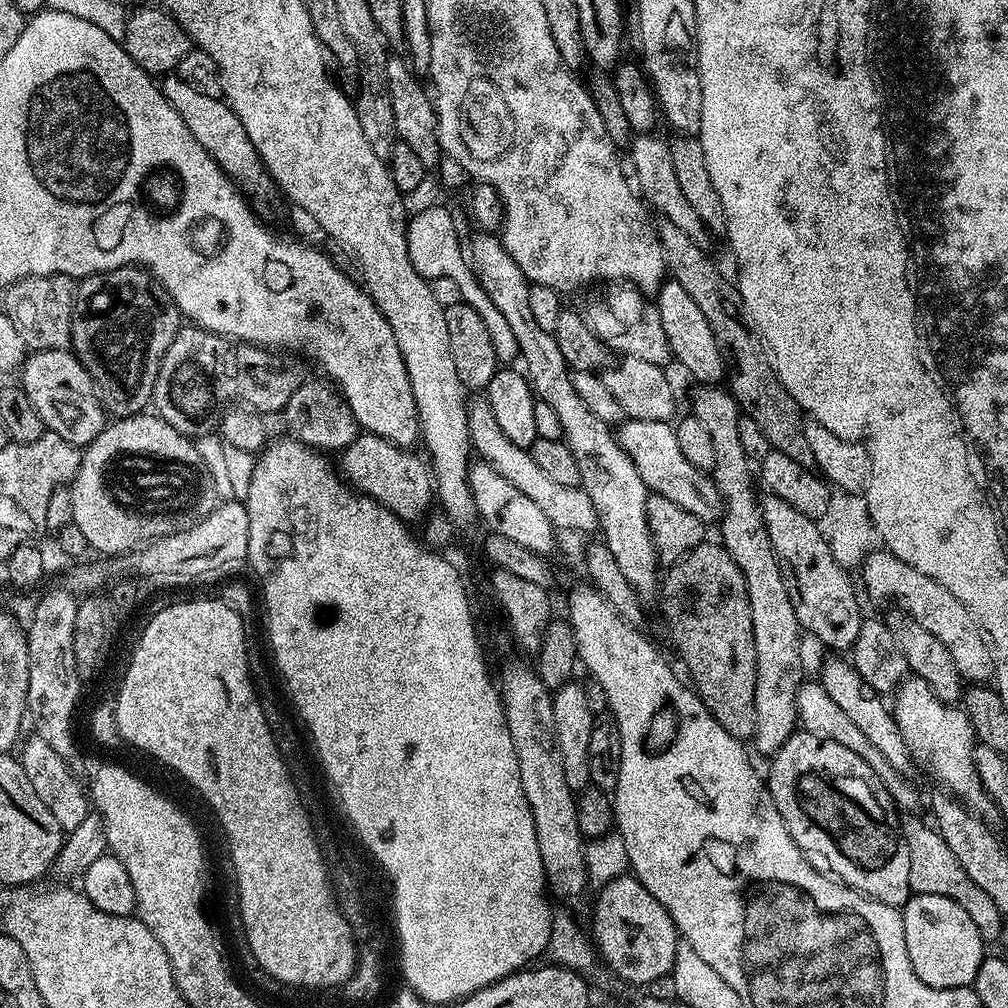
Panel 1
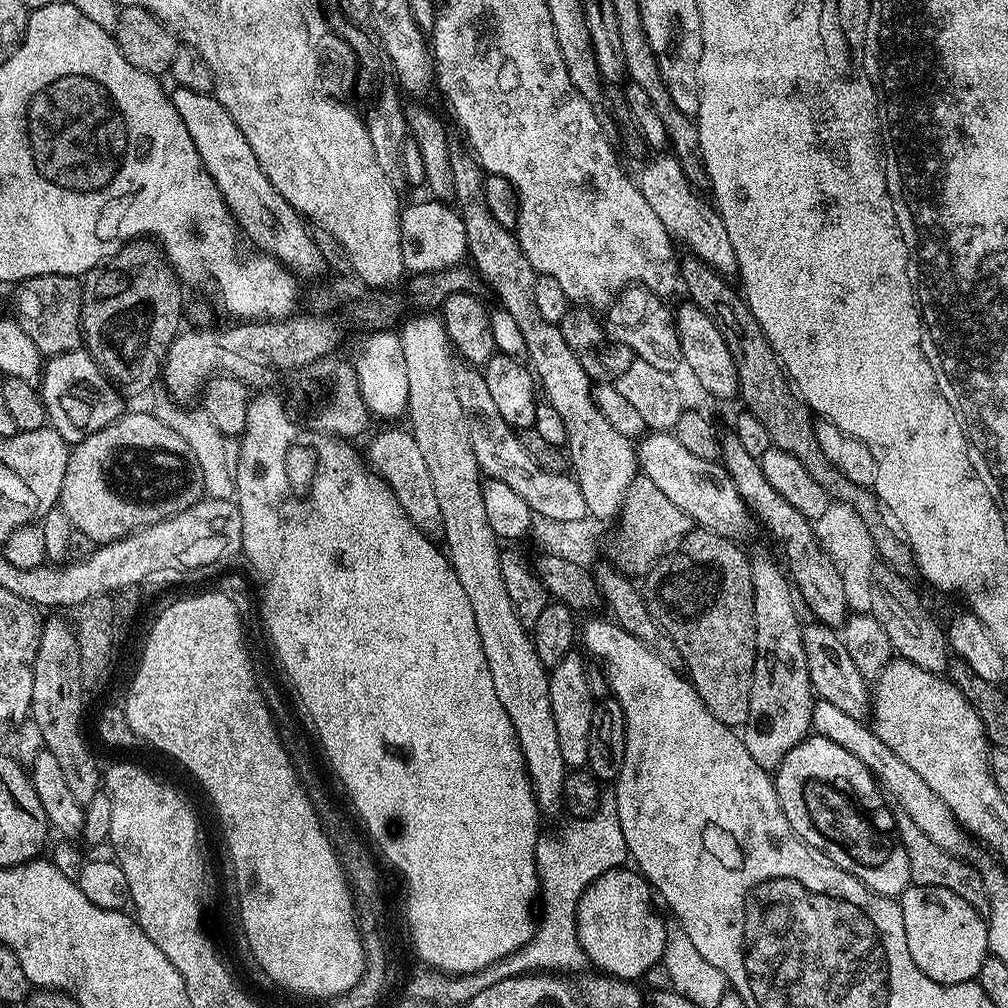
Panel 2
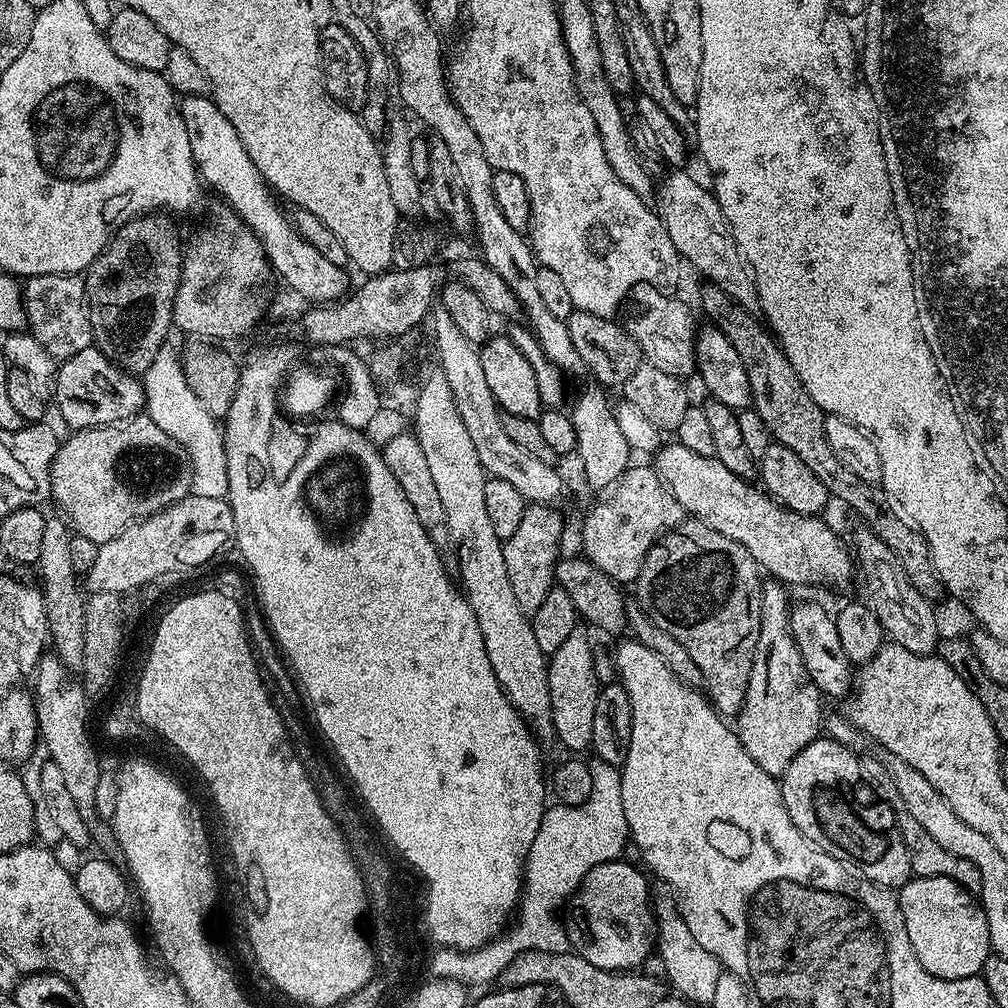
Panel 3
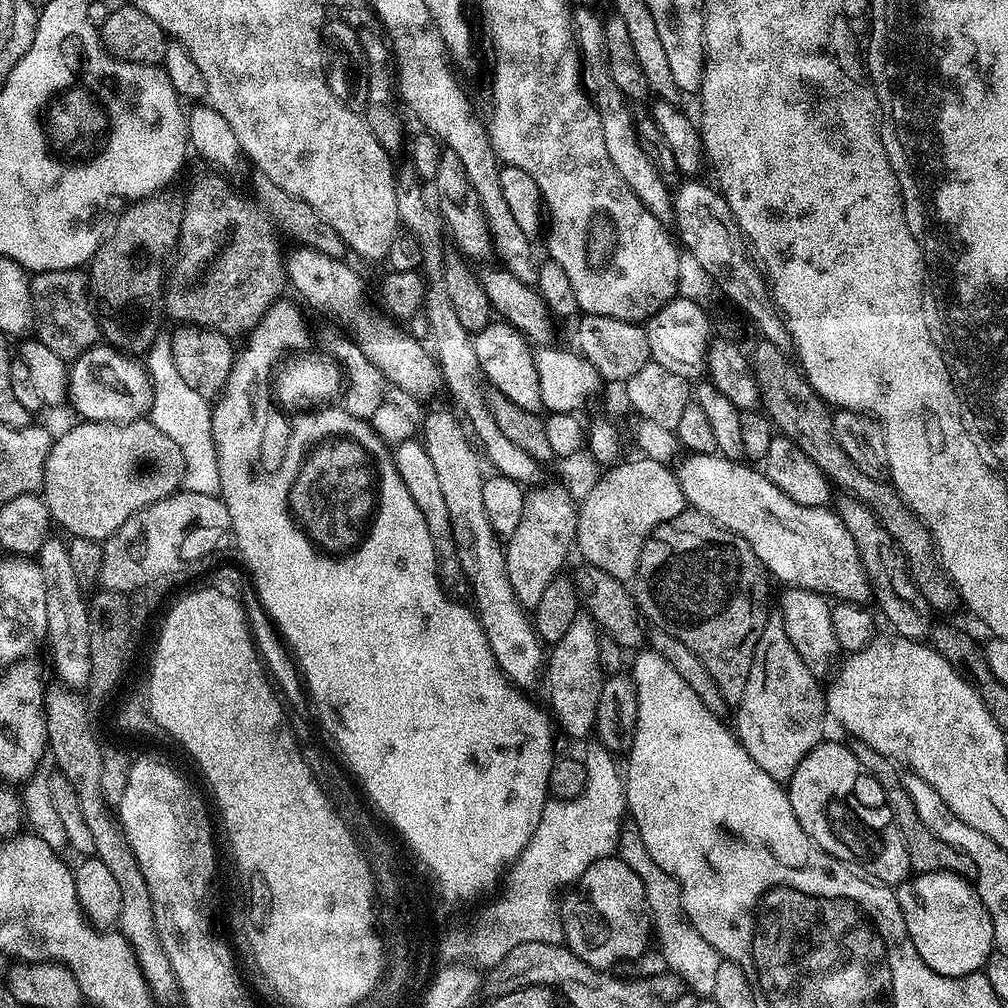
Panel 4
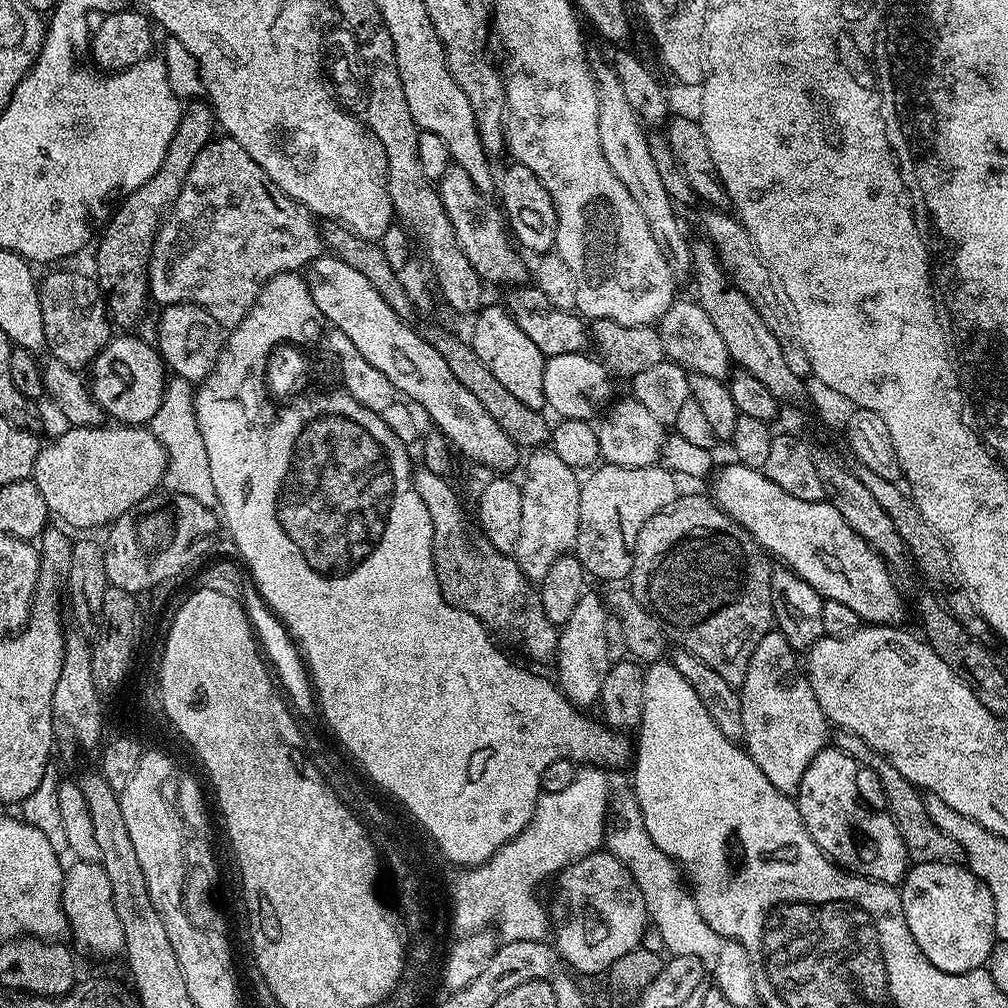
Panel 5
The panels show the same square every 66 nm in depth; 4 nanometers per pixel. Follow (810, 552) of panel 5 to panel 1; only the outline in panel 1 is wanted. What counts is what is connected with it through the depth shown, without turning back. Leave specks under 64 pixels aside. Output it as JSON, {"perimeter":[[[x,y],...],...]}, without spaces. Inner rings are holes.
{"perimeter":[[[628,418],[619,425],[618,439],[649,493],[670,498],[670,502],[682,506],[682,510],[690,510],[690,514],[705,522],[711,522],[712,519],[715,521],[721,515],[722,497],[715,482],[711,475],[690,466],[690,462],[682,458],[682,450],[678,450],[676,434],[671,423]]]}

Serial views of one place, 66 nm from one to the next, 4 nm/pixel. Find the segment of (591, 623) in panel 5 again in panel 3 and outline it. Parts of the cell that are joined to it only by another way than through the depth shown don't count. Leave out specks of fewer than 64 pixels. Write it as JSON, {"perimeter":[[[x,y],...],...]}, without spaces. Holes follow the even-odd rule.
{"perimeter":[[[577,630],[570,634],[570,638],[566,638],[566,642],[562,642],[562,646],[558,646],[556,652],[551,653],[550,659],[547,661],[548,665],[548,685],[550,686],[550,702],[552,703],[552,731],[555,739],[560,739],[566,747],[569,748],[569,753],[580,754],[583,748],[587,749],[592,743],[592,735],[594,734],[594,706],[598,706],[598,694],[602,687],[602,680],[596,677],[596,660],[592,657],[592,644],[582,634],[583,631]]]}

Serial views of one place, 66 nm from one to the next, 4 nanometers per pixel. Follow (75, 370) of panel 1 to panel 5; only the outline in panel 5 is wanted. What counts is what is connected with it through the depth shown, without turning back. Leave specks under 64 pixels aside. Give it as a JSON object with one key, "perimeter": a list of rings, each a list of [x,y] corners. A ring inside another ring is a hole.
{"perimeter":[[[120,334],[109,340],[102,351],[96,356],[90,365],[90,373],[92,372],[92,380],[90,391],[101,408],[109,417],[112,416],[113,421],[119,422],[124,426],[144,426],[149,423],[155,416],[155,412],[159,408],[159,404],[163,402],[164,389],[166,385],[166,365],[160,359],[159,351],[151,343],[140,338],[139,335]]]}

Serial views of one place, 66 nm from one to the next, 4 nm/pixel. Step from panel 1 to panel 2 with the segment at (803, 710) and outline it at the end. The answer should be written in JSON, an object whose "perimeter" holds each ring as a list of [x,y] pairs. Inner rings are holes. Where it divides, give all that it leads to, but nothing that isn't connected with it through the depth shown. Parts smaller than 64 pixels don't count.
{"perimeter":[[[817,699],[812,706],[812,732],[836,743],[837,746],[842,746],[842,750],[848,751],[849,754],[854,754],[854,758],[858,758],[858,762],[862,762],[862,766],[866,766],[872,771],[879,787],[885,788],[896,799],[895,807],[901,812],[910,814],[913,822],[936,845],[942,846],[942,850],[961,858],[971,857],[973,841],[970,839],[969,833],[960,827],[950,806],[946,806],[946,802],[942,802],[942,798],[938,798],[938,794],[934,794],[934,790],[930,790],[928,783],[911,766],[906,766],[906,762],[902,762],[902,758],[898,758],[894,754],[894,750],[890,750],[890,746],[886,746],[886,742],[882,742],[882,738],[878,738],[875,727],[869,726],[864,720],[850,718],[850,714],[838,710],[838,706],[833,706],[831,702]]]}

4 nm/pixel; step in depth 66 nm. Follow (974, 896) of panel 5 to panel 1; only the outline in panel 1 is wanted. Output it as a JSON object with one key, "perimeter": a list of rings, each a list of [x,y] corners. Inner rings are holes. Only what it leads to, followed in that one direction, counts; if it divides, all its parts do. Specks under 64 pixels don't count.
{"perimeter":[[[917,892],[909,896],[907,902],[902,905],[904,918],[904,933],[906,934],[906,954],[910,954],[910,966],[914,966],[914,974],[926,986],[931,988],[966,988],[976,979],[978,966],[986,955],[986,942],[978,934],[978,926],[970,922],[970,914],[958,906],[950,898],[942,898],[942,894],[930,894],[929,892]]]}

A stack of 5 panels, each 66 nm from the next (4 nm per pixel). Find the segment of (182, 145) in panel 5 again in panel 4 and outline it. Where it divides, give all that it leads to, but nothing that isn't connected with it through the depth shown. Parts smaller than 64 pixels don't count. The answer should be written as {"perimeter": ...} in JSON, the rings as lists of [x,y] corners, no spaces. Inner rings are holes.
{"perimeter":[[[161,190],[153,195],[145,196],[142,200],[129,203],[128,209],[121,214],[116,220],[116,225],[112,228],[112,233],[105,235],[101,239],[99,248],[92,256],[90,261],[90,267],[87,269],[86,275],[88,277],[88,283],[90,285],[91,295],[94,297],[95,303],[98,305],[99,322],[100,322],[100,334],[101,337],[111,347],[129,354],[144,354],[153,342],[153,336],[161,327],[160,316],[162,317],[162,289],[166,284],[166,264],[164,268],[164,259],[169,259],[170,253],[175,249],[178,239],[180,237],[180,223],[182,222],[182,214],[184,213],[184,196],[181,193],[172,192],[173,190]]]}

